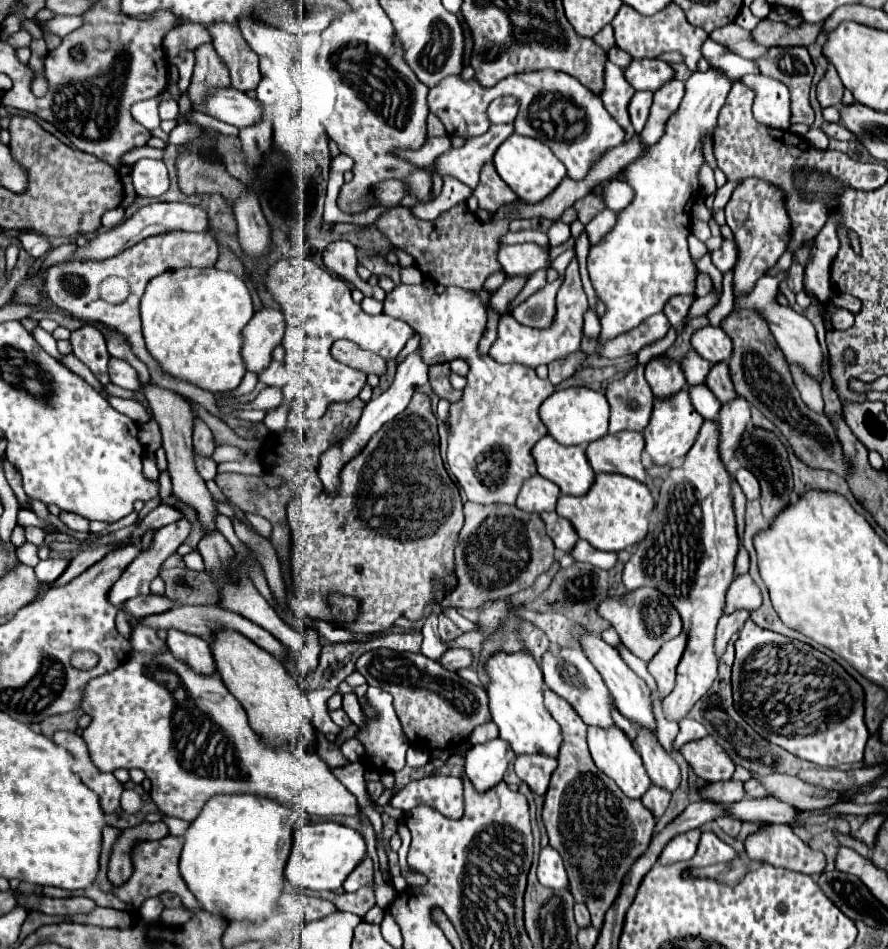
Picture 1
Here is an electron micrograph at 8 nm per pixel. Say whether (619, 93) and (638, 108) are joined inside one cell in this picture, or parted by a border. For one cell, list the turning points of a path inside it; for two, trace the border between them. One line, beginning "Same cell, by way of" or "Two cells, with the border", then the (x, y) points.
Two cells, with the border (635, 133), (634, 127), (631, 127), (630, 117), (627, 111), (627, 105), (630, 103), (631, 97), (637, 91)

